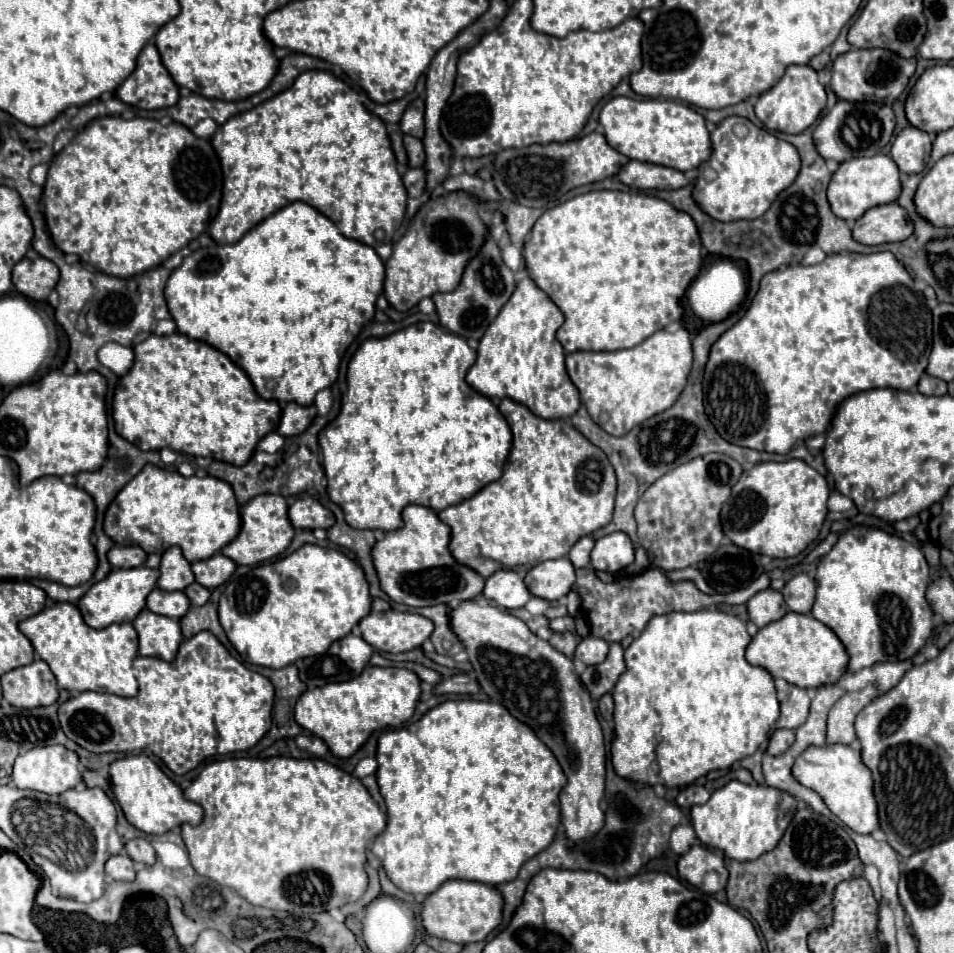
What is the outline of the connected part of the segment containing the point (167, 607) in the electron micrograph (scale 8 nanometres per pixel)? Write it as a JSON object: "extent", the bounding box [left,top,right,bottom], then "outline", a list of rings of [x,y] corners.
{"extent":[147,588,189,620],"outline":[[[153,588],[147,596],[147,610],[167,616],[171,620],[179,620],[185,616],[189,608],[189,598],[185,592],[163,592],[161,588]]]}

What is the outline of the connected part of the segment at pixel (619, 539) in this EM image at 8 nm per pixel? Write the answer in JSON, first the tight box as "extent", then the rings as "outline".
{"extent":[591,532,633,572],"outline":[[[613,532],[595,542],[591,566],[599,572],[617,572],[633,564],[633,544],[625,532]]]}

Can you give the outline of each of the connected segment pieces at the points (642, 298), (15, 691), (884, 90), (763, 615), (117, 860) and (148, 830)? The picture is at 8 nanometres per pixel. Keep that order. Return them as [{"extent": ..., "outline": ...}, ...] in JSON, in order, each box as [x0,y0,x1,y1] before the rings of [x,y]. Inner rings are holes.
[{"extent":[523,190,701,352],"outline":[[[595,190],[595,192],[575,196],[575,198],[563,202],[563,204],[551,208],[551,210],[543,212],[543,216],[535,222],[535,226],[531,230],[529,240],[525,242],[523,258],[525,258],[529,278],[553,300],[553,304],[565,316],[563,326],[557,330],[557,340],[561,342],[565,352],[579,352],[579,350],[615,352],[615,350],[633,348],[633,346],[641,344],[653,332],[657,332],[657,330],[665,328],[667,324],[681,318],[681,314],[683,314],[681,298],[683,298],[687,286],[691,284],[691,280],[697,276],[697,272],[701,268],[701,240],[699,240],[699,232],[697,232],[695,222],[691,220],[691,216],[687,216],[685,212],[675,212],[675,208],[671,208],[671,204],[667,204],[665,200],[659,200],[659,198],[653,198],[653,196],[643,196],[643,194],[637,194],[637,192]]]},{"extent":[1,660,59,708],"outline":[[[43,660],[15,668],[1,676],[3,698],[15,708],[49,706],[57,700],[59,690],[55,676]]]},{"extent":[831,50,915,104],"outline":[[[851,50],[847,54],[841,54],[831,68],[831,90],[841,100],[879,100],[883,104],[893,104],[899,94],[909,84],[911,76],[915,72],[915,60],[899,60],[893,52],[883,50]]]},{"extent":[747,588,787,628],"outline":[[[767,588],[767,590],[757,592],[747,602],[747,612],[749,612],[749,620],[761,628],[773,620],[783,618],[787,614],[787,604],[785,604],[781,592]]]},{"extent":[105,854,135,880],"outline":[[[117,854],[105,862],[105,874],[113,880],[133,880],[135,864],[127,854]]]},{"extent":[109,754,203,834],"outline":[[[145,754],[115,760],[109,768],[109,780],[113,796],[119,802],[127,822],[145,834],[165,834],[185,822],[195,826],[203,820],[203,808],[195,802],[189,802],[183,796],[183,790],[169,780],[163,770]]]}]

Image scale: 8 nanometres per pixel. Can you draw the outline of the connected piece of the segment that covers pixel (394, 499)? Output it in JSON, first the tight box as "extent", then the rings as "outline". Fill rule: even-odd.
{"extent":[319,322,511,530],"outline":[[[419,322],[419,324],[407,326],[403,330],[397,330],[389,336],[383,336],[383,338],[369,338],[353,354],[353,358],[349,362],[349,370],[347,370],[347,394],[341,402],[339,416],[335,420],[331,420],[319,432],[319,446],[323,452],[323,468],[325,468],[325,476],[327,476],[327,492],[329,492],[329,498],[341,506],[345,520],[347,520],[347,524],[351,524],[351,528],[397,530],[401,526],[401,510],[407,504],[421,504],[421,506],[427,506],[427,508],[439,512],[451,504],[459,504],[459,502],[471,498],[483,486],[487,486],[489,482],[493,482],[501,476],[503,464],[505,464],[509,448],[511,448],[511,430],[509,430],[507,422],[503,420],[503,416],[499,414],[497,406],[489,398],[475,392],[465,382],[465,374],[475,364],[475,360],[477,360],[477,352],[461,336],[449,334],[445,328],[435,326],[433,322]]]}

